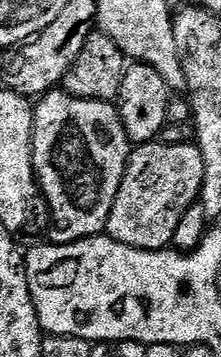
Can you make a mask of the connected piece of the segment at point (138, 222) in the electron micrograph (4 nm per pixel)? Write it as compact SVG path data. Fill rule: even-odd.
M161 141L141 143L128 157L128 168L122 177L122 185L118 189L118 197L114 201L114 209L110 209L106 233L114 241L124 243L127 247L137 247L143 251L163 251L172 243L179 222L200 198L203 189L203 159L195 142L172 143L167 147Z

